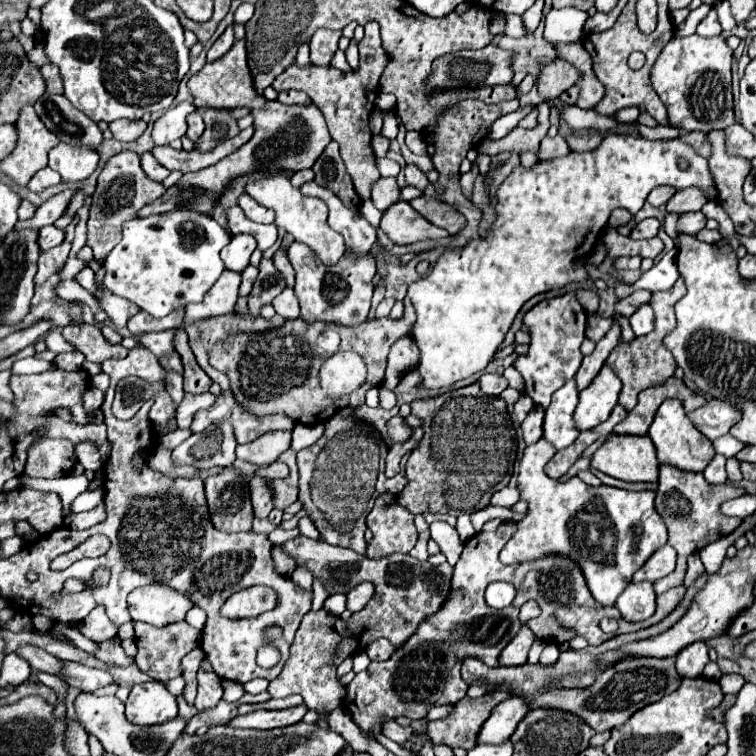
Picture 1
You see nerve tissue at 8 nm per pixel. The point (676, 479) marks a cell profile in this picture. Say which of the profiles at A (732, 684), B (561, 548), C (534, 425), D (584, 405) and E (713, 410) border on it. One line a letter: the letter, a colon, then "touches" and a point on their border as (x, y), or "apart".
A: apart
B: touches (667, 539)
C: apart
D: apart
E: apart

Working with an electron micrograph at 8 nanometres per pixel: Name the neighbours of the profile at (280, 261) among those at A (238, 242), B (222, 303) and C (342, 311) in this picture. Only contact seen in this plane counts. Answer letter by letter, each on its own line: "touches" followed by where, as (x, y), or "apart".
A: apart
B: apart
C: touches (291, 264)

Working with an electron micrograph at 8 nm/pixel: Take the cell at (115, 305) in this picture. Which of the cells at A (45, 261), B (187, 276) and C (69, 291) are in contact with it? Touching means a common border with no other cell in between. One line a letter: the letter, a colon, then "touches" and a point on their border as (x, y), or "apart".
A: apart
B: touches (121, 296)
C: touches (99, 300)

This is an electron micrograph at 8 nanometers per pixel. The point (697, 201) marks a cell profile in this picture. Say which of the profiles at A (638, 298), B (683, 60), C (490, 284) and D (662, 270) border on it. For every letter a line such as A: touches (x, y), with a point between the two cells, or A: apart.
A: apart
B: apart
C: touches (696, 187)
D: apart

